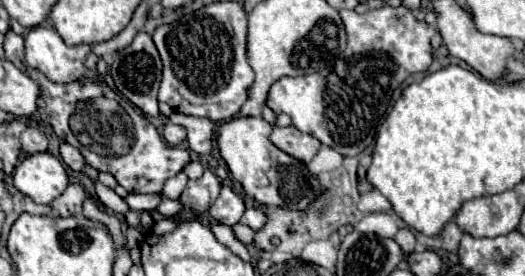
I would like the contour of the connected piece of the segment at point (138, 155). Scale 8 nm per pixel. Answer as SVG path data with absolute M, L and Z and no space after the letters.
M126 99L120 103L124 105L124 109L128 109L128 115L132 117L132 123L136 129L136 137L134 137L136 141L130 147L130 151L126 155L120 155L120 157L106 157L104 159L104 157L92 153L88 147L84 147L84 157L98 171L112 173L116 177L116 181L124 189L128 189L128 193L132 193L132 191L136 191L136 193L160 193L164 181L178 175L190 163L190 155L184 147L176 147L176 145L170 147L168 143L164 143L164 139L160 137L156 127L142 115L142 111L138 107L134 107Z

